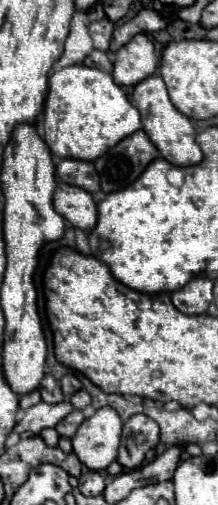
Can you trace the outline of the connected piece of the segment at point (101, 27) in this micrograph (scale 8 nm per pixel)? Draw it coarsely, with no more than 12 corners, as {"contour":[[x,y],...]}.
{"contour":[[108,19],[90,23],[94,49],[110,49],[114,25]]}

